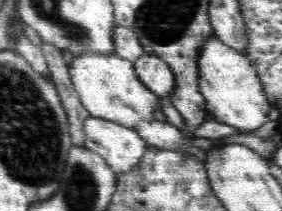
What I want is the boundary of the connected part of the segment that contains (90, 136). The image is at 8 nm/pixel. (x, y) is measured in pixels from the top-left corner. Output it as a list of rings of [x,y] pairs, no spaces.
[[[89,117],[84,130],[84,146],[105,159],[115,175],[131,171],[149,147],[137,129],[102,118]]]

